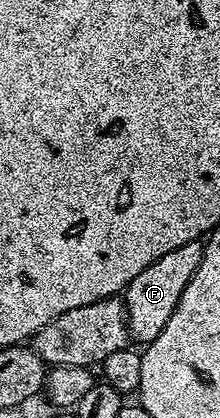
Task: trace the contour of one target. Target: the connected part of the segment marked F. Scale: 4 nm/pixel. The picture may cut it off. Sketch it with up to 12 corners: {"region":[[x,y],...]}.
{"region":[[185,242],[145,266],[122,293],[127,330],[146,346],[201,266]]}

